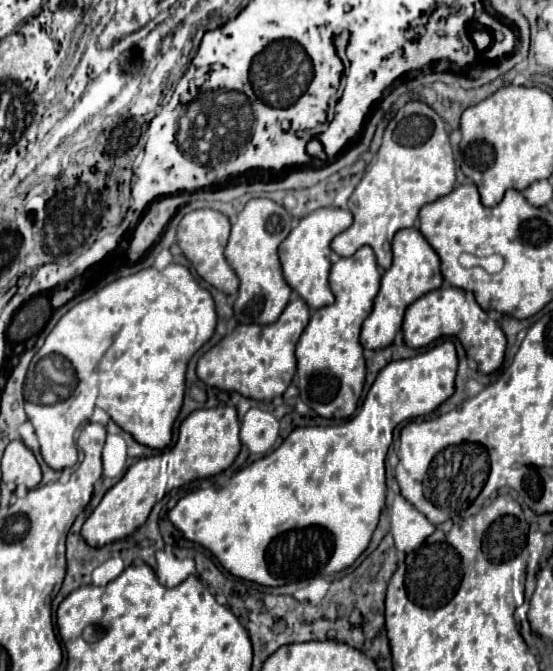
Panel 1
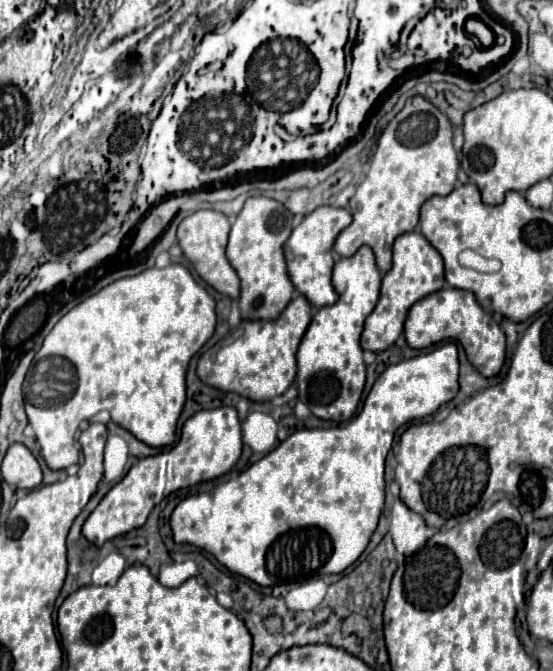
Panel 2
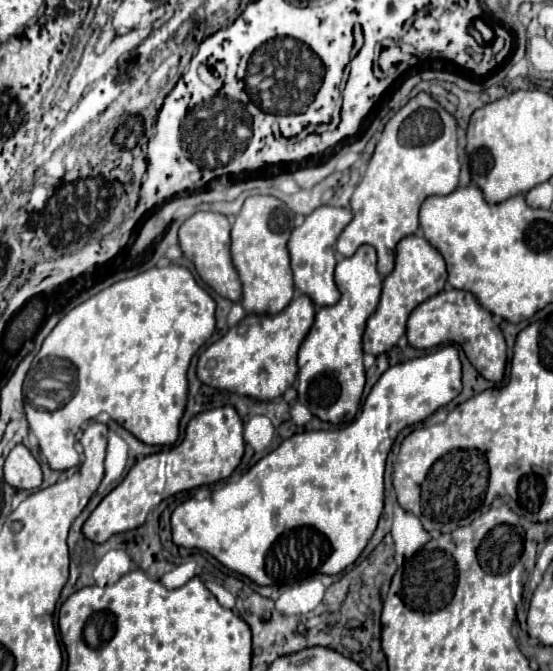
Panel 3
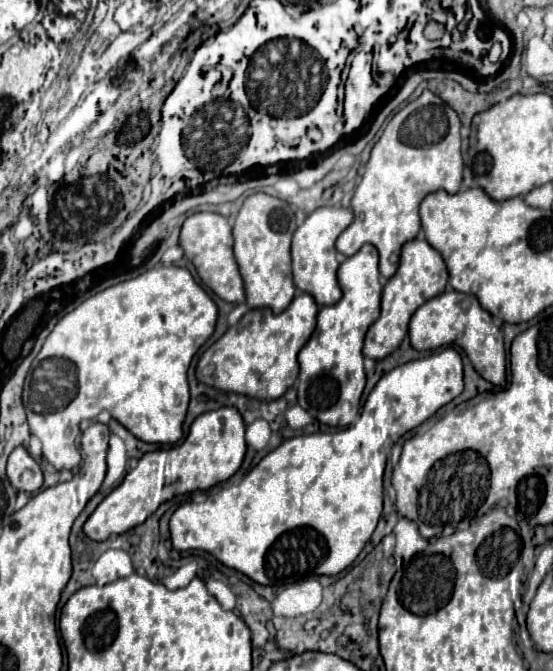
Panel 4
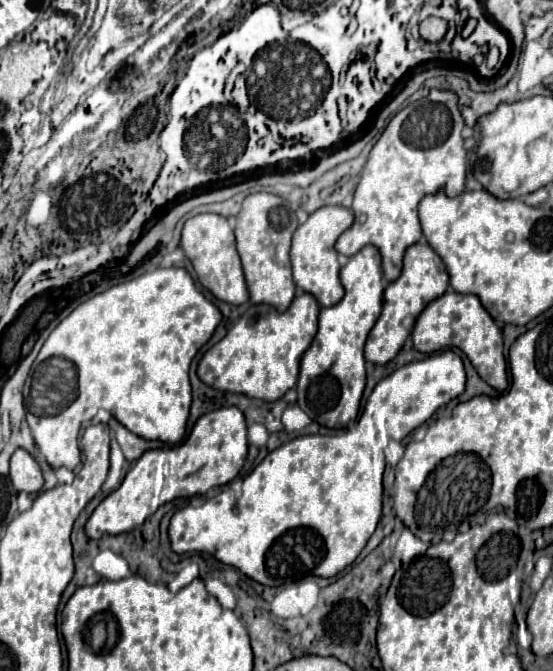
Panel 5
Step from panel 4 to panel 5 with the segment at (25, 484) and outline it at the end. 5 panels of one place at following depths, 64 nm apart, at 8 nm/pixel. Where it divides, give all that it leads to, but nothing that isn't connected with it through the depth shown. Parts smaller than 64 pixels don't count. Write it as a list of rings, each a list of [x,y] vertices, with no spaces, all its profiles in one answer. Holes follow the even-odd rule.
[[[18,448],[10,458],[10,480],[18,492],[28,492],[28,494],[36,494],[44,484],[40,466],[22,448]]]

